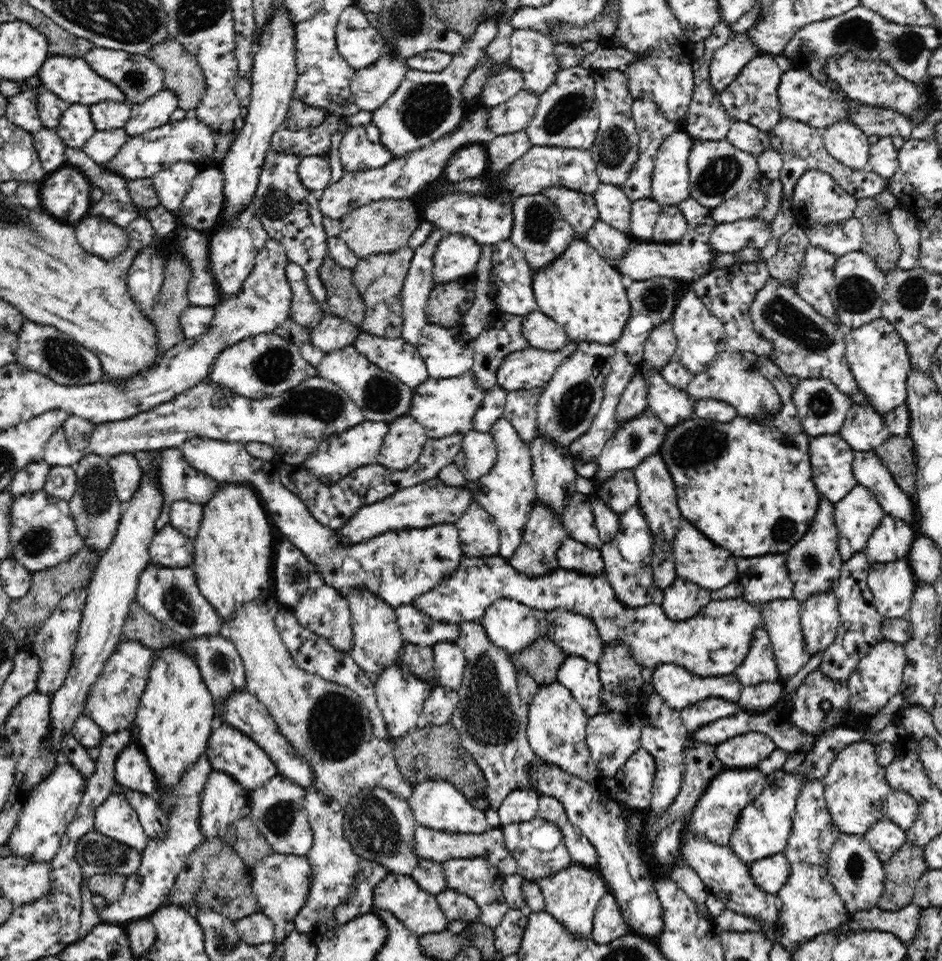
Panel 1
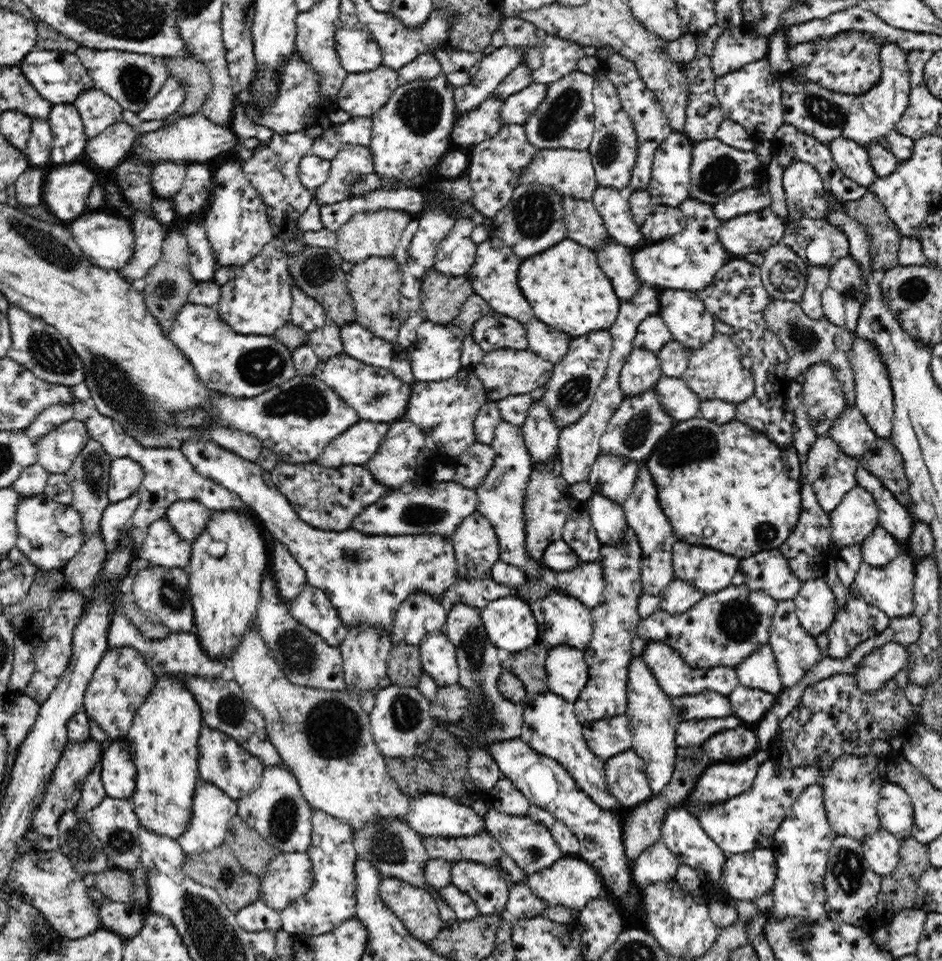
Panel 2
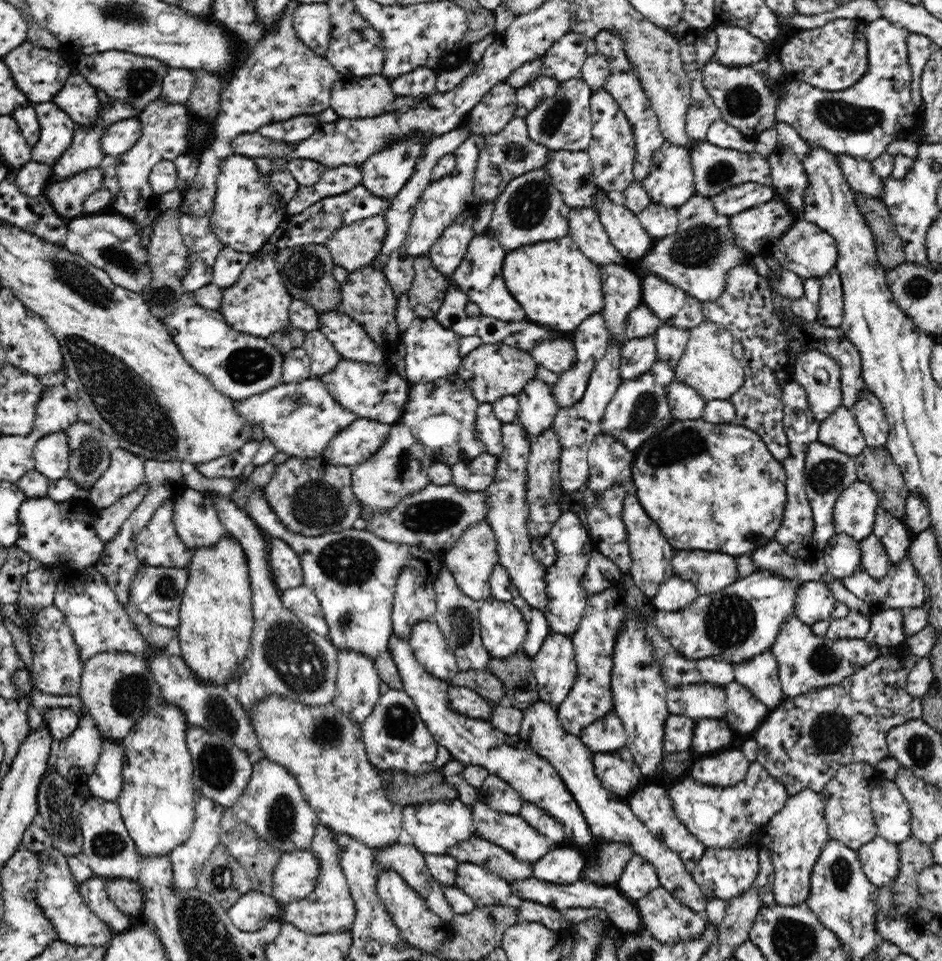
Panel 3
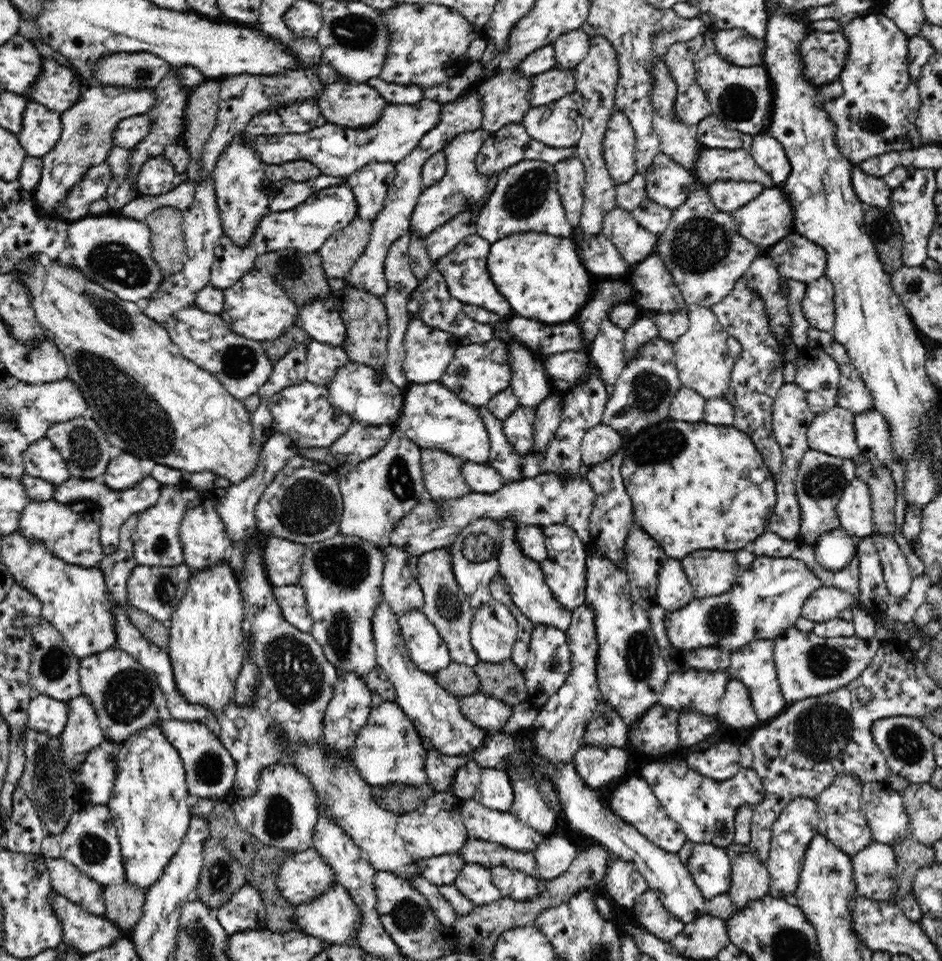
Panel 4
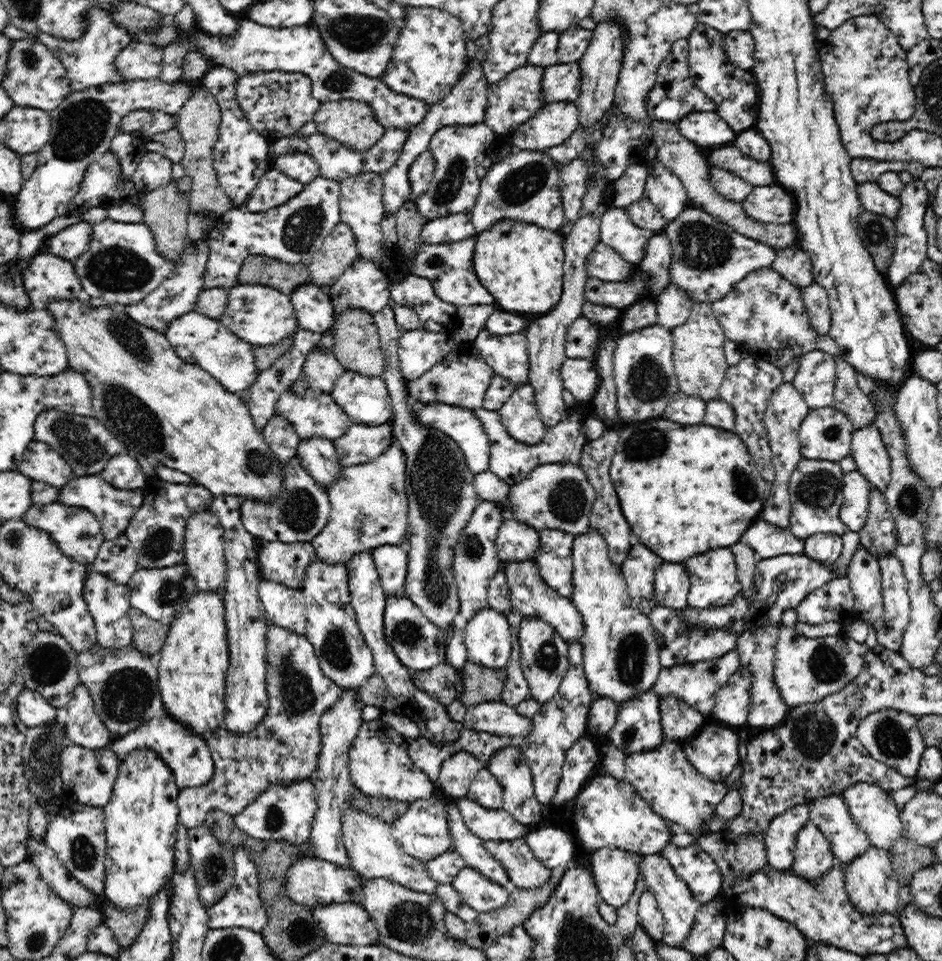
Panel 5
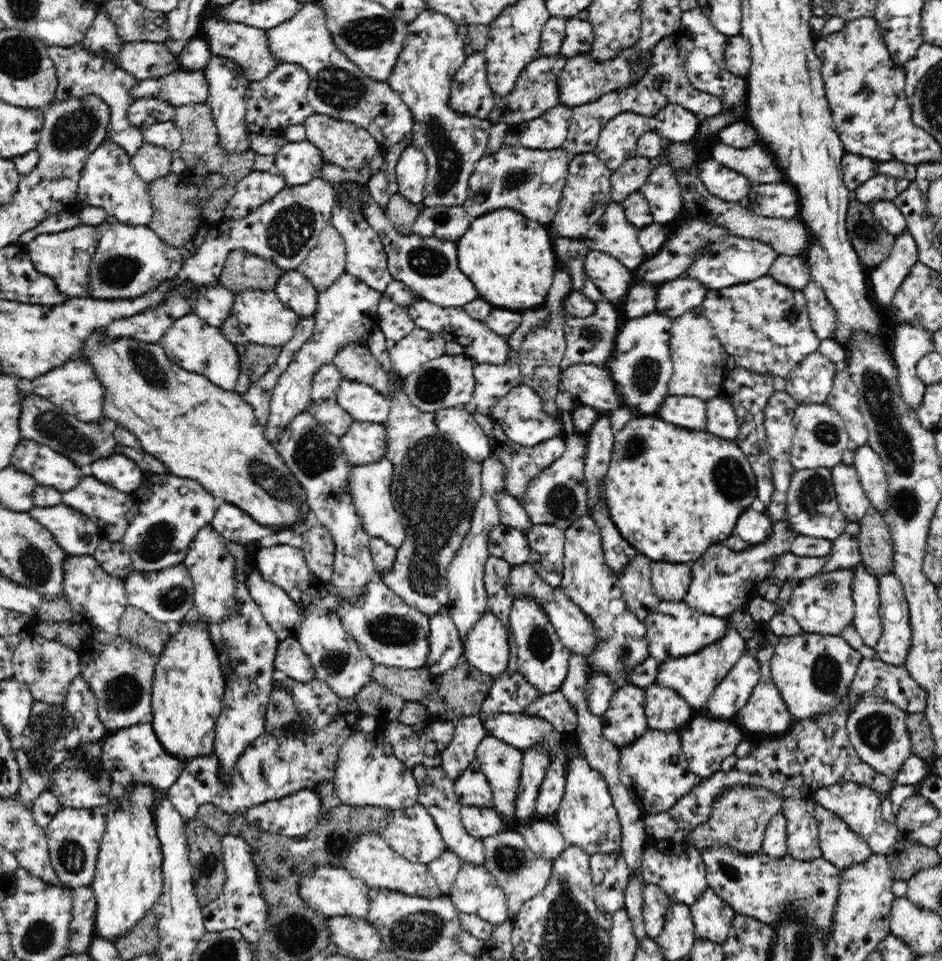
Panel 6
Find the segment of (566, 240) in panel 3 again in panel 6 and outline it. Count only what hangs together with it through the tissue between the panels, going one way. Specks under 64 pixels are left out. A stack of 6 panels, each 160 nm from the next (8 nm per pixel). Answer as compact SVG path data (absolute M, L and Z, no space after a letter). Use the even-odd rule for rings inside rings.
M495 209L473 218L456 240L456 255L460 271L474 283L479 298L502 309L543 306L556 272L556 255L546 226L512 209Z

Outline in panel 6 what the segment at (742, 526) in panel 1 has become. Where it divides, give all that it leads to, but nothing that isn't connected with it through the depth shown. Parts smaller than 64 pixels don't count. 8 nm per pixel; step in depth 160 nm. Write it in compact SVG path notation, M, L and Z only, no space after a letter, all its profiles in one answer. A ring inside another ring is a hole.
M636 416L613 434L611 462L603 480L603 498L618 533L637 552L652 561L688 563L698 560L710 546L733 535L738 516L756 498L756 480L746 455L735 442L707 431L693 432L653 416Z

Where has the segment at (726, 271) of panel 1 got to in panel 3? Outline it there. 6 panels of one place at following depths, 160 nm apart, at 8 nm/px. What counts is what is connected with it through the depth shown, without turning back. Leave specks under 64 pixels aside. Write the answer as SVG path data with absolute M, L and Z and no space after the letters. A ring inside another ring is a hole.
M749 263L738 265L728 274L727 288L724 290L722 297L716 301L703 302L700 304L700 307L705 318L729 330L735 340L740 340L744 347L743 358L739 360L742 364L742 371L744 371L744 380L742 386L738 388L738 392L729 399L735 407L734 424L750 428L750 430L756 432L766 444L766 448L770 451L773 458L783 464L786 458L788 458L790 451L788 450L788 440L784 433L784 404L781 397L784 386L790 382L790 373L794 372L794 370L792 364L788 363L788 355L786 355L787 337L776 313L773 311L772 292L770 291L768 281Z

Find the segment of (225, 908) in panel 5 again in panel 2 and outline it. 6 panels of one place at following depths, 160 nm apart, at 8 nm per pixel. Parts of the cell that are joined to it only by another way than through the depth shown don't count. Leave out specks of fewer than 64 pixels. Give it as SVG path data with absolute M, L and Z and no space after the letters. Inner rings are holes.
M262 896L249 906L235 914L237 924L248 932L260 932L270 929L276 932L281 929L281 913L264 903Z

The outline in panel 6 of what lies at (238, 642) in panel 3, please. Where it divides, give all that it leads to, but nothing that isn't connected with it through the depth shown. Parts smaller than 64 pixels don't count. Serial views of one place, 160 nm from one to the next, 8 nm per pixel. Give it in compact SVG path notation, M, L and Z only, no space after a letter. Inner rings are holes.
M189 621L185 625L178 625L179 627L175 627L169 643L157 656L151 694L152 720L150 723L152 723L152 729L156 733L156 739L162 745L162 749L166 753L188 762L193 758L209 757L213 754L214 728L216 720L224 708L227 684L223 681L216 649L210 641L210 631L208 631L210 624L208 621Z

